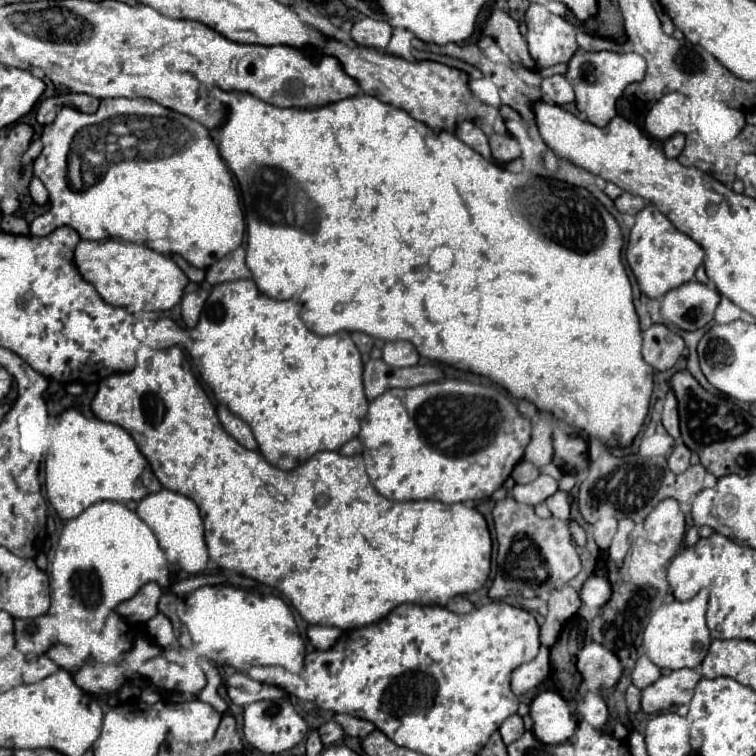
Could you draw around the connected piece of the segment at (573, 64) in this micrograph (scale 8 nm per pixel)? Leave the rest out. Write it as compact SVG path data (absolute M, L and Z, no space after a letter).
M600 51L600 53L576 53L568 61L566 79L574 87L578 111L584 113L592 125L604 127L616 115L616 101L626 89L626 85L640 81L644 73L646 73L646 61L638 53L620 55L620 53Z

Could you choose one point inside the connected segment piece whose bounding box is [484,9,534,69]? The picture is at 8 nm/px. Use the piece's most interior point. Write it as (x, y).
(500, 26)

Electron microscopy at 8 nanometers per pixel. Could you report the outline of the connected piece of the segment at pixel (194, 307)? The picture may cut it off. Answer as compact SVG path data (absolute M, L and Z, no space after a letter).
M202 287L188 293L188 295L184 295L184 299L182 299L182 319L188 327L196 325L206 299L208 299L208 291L202 289Z

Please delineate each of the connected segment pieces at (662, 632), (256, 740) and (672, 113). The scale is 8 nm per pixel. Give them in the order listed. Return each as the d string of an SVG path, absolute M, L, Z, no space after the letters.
M702 589L690 601L672 601L662 605L652 617L644 631L644 647L654 665L666 669L694 669L702 663L710 649L710 633L706 627L706 605L708 605L708 589Z
M286 699L256 701L244 707L244 737L260 753L280 755L298 745L306 737L306 731L308 731L306 721L296 713L292 703Z
M682 93L664 95L645 119L645 131L656 139L668 139L674 133L692 133L696 127L690 117L688 97Z

